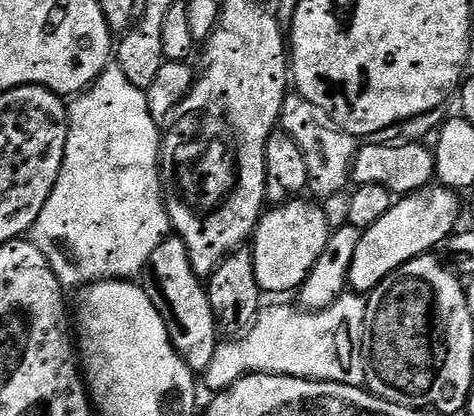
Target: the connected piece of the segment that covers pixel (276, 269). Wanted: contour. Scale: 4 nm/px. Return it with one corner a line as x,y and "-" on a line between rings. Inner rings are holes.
293,200
265,209
250,239
254,276
258,276
258,284
265,295
299,291
326,248
330,227
323,205
316,200
304,201

